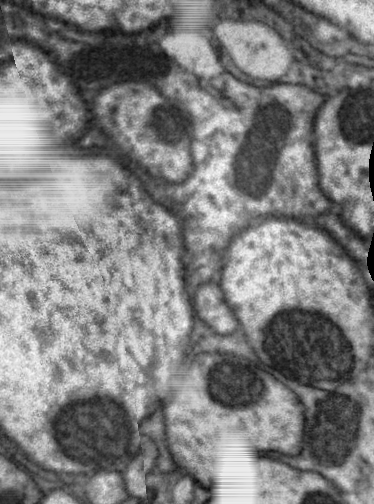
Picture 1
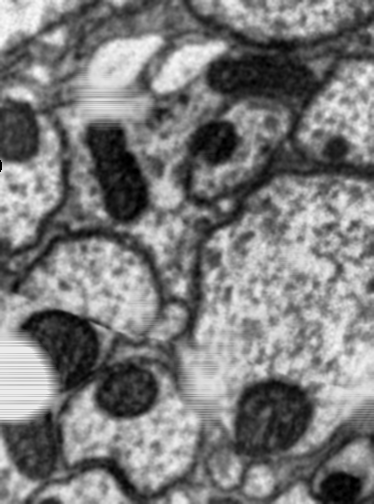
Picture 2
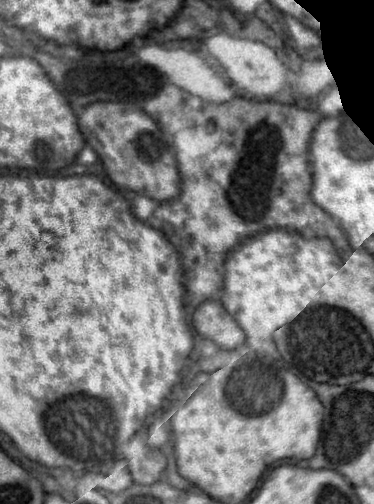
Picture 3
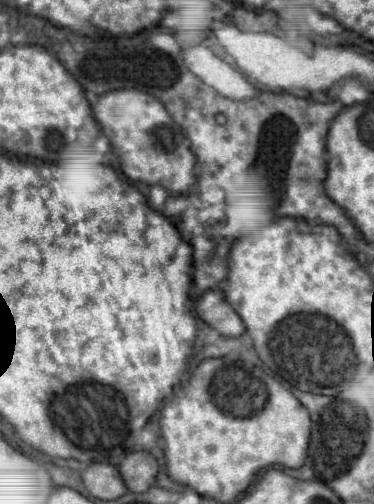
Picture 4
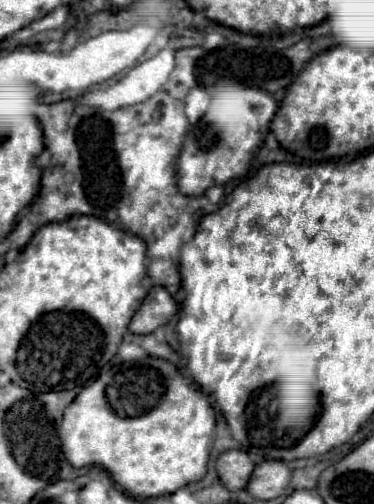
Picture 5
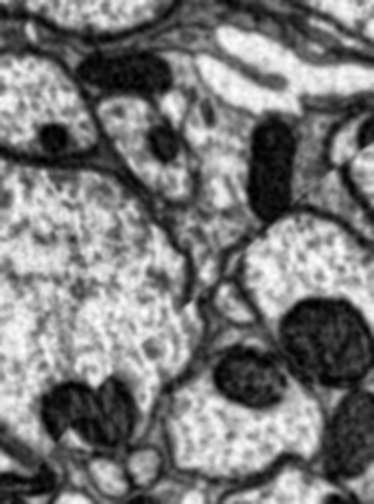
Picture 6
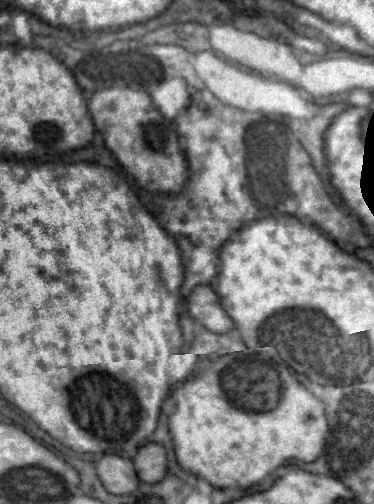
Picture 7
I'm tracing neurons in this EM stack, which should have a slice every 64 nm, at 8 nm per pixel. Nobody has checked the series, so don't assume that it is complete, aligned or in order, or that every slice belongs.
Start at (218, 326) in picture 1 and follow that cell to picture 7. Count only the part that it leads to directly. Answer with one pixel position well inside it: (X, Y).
(204, 305)

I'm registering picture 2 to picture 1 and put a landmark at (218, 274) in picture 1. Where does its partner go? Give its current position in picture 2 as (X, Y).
(165, 294)

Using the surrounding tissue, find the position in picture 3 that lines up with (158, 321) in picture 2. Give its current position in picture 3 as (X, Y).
(226, 320)

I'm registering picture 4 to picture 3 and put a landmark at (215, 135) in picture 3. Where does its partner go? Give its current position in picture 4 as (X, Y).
(229, 128)

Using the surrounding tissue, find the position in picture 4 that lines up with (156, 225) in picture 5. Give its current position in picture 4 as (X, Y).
(217, 225)

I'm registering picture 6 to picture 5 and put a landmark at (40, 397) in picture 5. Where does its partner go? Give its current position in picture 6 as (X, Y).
(346, 393)

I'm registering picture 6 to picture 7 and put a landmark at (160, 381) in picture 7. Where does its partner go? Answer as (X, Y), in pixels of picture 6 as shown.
(154, 380)

